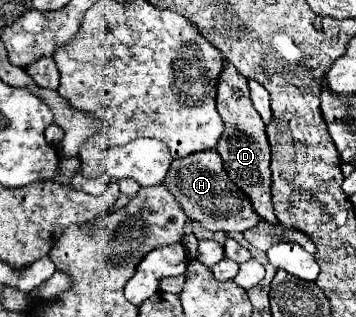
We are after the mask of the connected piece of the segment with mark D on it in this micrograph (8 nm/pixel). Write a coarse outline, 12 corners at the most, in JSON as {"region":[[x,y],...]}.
{"region":[[225,62],[217,152],[255,212],[277,222],[269,142],[247,78]]}

